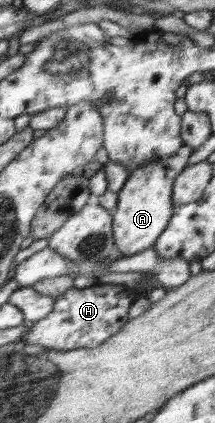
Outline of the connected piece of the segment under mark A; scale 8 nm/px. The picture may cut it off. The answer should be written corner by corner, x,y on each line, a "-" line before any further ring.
184,145
180,154
158,158
148,166
140,166
131,171
127,184
120,192
116,208
114,208
114,236
115,249
121,258
128,258
151,249
160,233
168,226
174,214
174,186
178,176
187,168
188,159
192,154
192,147

